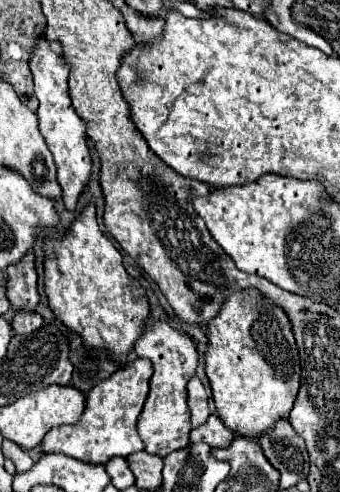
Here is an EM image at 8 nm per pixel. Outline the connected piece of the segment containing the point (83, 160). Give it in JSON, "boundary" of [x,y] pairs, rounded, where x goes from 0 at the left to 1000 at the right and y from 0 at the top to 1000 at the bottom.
{"boundary":[[[118,69],[100,106],[88,110],[88,142],[100,154],[100,191],[112,199],[112,248],[118,268],[159,317],[165,350],[171,350],[171,374],[182,382],[182,407],[194,398],[194,423],[218,427],[224,407],[259,370],[271,325],[253,297],[253,252],[212,220],[206,195],[200,195],[200,130],[182,118],[182,93],[171,85],[141,85],[129,69]]]}

